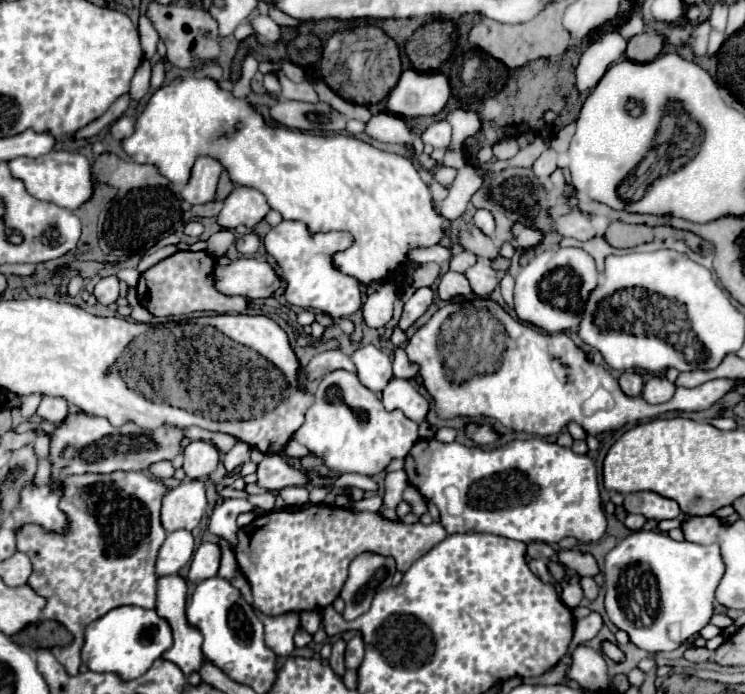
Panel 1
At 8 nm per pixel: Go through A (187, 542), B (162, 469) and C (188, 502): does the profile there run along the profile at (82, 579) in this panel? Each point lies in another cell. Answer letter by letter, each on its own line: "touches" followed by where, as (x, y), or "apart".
A: touches (157, 554)
B: touches (155, 477)
C: touches (160, 511)

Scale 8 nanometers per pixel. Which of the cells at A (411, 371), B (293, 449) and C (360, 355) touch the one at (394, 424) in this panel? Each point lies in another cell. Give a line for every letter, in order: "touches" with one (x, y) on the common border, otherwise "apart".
A: apart
B: touches (301, 445)
C: touches (366, 385)

